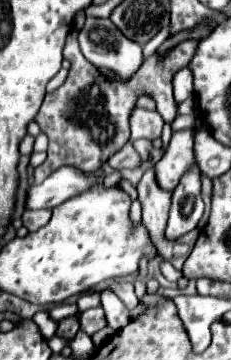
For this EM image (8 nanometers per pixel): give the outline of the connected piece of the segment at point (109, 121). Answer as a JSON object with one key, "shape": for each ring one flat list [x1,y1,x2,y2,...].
{"shape":[[75,29,71,30,63,48,63,58,71,63,69,76,61,88,45,96,43,106,35,116,41,132,45,132,49,138,47,160,39,168,35,168,35,184,41,184,59,166,67,164,83,172,95,172,105,160,109,160,111,154,121,150,129,140,129,114,135,106,135,96,173,96,171,80,175,72,189,64,197,44,195,40,181,42,165,58,157,58,157,54,153,54,153,58,143,64,139,72,131,80,127,80,127,84,119,84,101,76,97,70,93,70,89,62,85,62,79,50,77,32]]}

